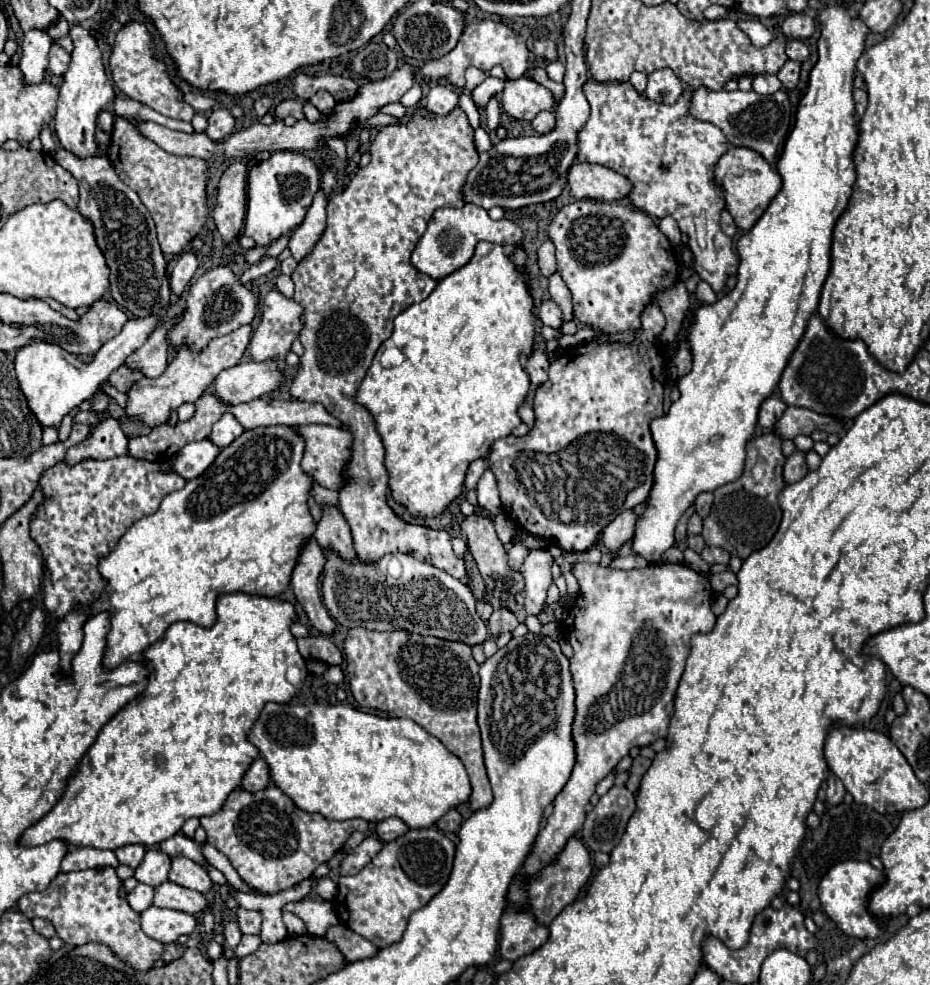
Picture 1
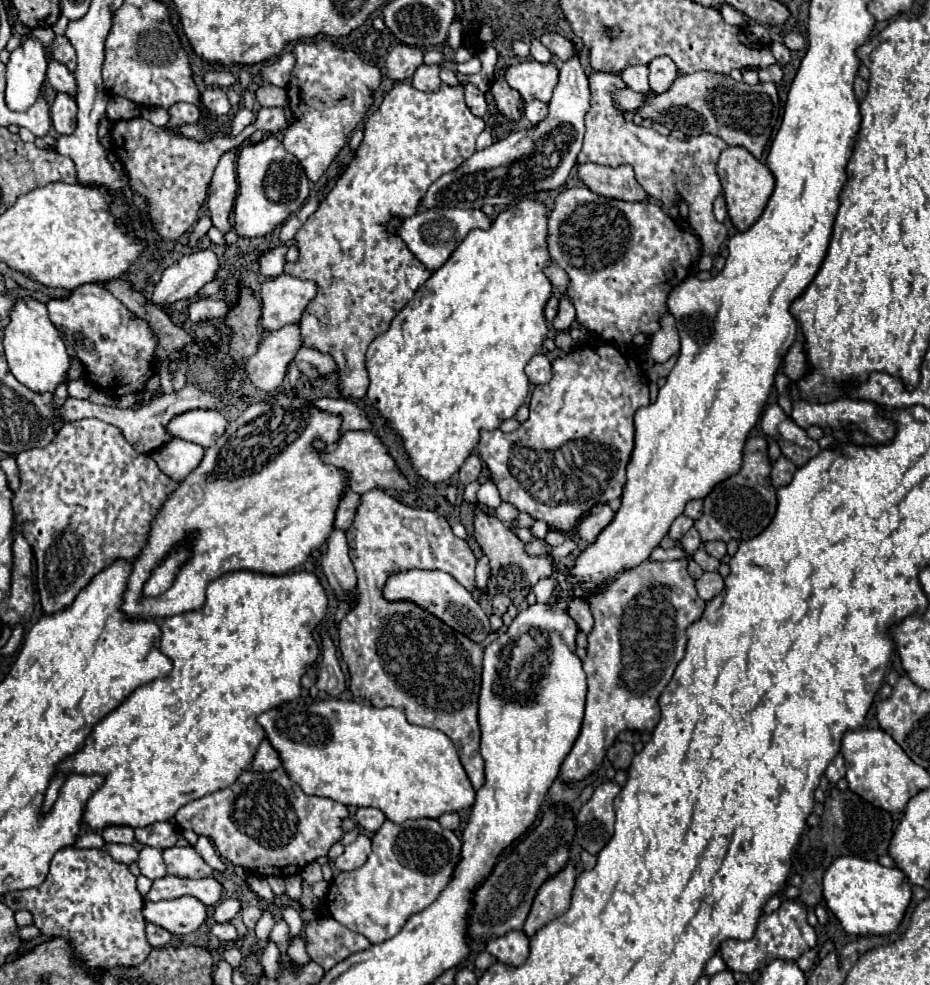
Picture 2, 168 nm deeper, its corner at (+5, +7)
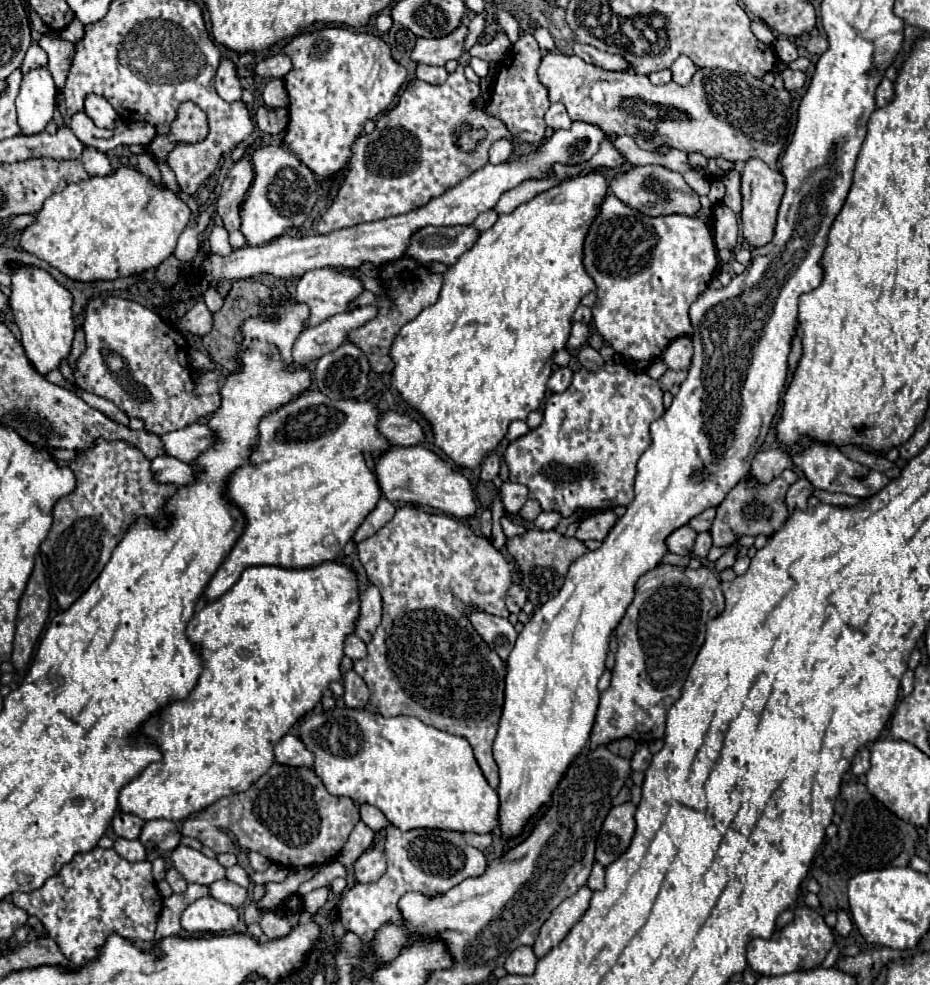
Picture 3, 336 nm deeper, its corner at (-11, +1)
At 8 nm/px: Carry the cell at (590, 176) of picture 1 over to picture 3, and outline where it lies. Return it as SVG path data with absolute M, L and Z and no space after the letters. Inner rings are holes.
M634 166L622 176L614 176L610 180L610 192L626 206L640 210L642 214L648 214L648 216L684 214L684 216L696 218L700 212L700 196L686 184L682 174L672 172L664 166Z

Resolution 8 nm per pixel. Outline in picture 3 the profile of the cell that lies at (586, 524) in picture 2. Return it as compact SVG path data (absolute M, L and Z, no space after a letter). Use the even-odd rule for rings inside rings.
M604 510L604 512L594 512L590 516L586 516L578 530L576 530L576 538L580 540L598 540L602 542L608 536L608 530L612 530L612 526L616 524L616 516L612 510Z

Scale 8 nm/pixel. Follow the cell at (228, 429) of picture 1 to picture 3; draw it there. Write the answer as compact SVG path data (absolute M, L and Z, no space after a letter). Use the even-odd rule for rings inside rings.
M196 422L196 426L162 434L160 440L162 440L166 456L178 458L182 462L192 462L196 454L202 454L204 450L208 450L208 446L212 446L216 438L204 422Z

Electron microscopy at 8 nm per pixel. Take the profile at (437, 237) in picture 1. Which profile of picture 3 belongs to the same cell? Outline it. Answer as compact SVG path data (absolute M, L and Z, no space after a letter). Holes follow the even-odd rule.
M424 226L412 234L406 256L420 264L442 262L452 266L460 254L470 250L478 240L472 226Z

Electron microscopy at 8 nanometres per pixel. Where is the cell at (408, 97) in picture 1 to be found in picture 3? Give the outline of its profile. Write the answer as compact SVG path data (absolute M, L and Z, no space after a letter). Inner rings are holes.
M476 14L476 16L470 20L470 34L468 34L468 38L466 38L466 50L470 50L470 48L478 42L478 36L484 32L484 28L486 28L486 18Z

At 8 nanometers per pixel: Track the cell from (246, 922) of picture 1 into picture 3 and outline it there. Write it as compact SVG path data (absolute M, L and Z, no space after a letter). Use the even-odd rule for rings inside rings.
M274 910L264 912L260 926L268 938L282 938L292 930L292 924L288 922L288 918L284 914L276 914Z

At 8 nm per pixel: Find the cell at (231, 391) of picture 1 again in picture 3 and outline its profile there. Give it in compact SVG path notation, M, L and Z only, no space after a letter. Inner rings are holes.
M360 306L344 314L336 314L328 320L324 320L318 326L306 328L298 340L294 342L294 364L296 366L306 366L312 360L322 358L324 354L336 350L348 340L348 334L354 328L364 326L378 314L378 306Z

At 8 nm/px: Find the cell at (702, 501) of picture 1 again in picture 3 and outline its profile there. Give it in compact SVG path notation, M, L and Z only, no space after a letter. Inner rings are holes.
M708 508L708 510L704 510L702 514L694 516L694 518L688 522L688 526L694 528L696 532L706 532L706 530L710 530L714 516L716 516L716 510L714 510L714 508Z

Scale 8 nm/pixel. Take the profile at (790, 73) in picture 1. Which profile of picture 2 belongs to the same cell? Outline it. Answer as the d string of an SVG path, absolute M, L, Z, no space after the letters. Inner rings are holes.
M772 42L770 48L772 48L772 54L774 54L776 62L778 62L782 68L792 60L792 54L790 54L790 50L788 50L784 44L780 44L780 42Z

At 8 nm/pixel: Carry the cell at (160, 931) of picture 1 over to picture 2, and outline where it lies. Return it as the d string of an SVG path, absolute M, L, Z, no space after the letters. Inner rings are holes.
M192 896L176 900L144 902L142 916L146 922L166 928L172 934L190 934L206 920L206 906Z

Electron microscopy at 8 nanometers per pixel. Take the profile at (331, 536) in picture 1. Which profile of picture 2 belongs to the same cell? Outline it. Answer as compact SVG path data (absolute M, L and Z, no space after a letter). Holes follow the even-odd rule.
M334 528L326 540L326 552L322 554L322 570L338 598L342 598L344 592L356 592L356 574L348 552L344 530Z

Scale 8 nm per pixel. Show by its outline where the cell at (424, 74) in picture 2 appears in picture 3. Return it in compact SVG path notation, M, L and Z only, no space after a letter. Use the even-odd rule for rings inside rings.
M418 64L418 68L416 68L416 76L418 76L418 80L432 82L432 84L440 84L440 82L444 82L444 78L448 76L448 72L446 72L446 68L444 68L444 66Z

